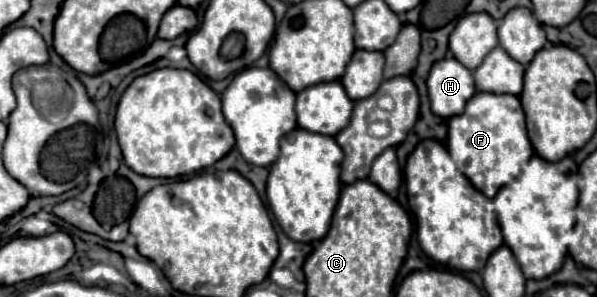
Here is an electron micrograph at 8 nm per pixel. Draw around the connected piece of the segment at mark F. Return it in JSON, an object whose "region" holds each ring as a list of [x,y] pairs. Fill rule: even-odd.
{"region":[[[476,93],[466,103],[462,115],[450,117],[446,149],[460,171],[486,197],[494,197],[500,187],[512,183],[512,179],[522,171],[522,165],[536,155],[526,137],[524,113],[518,97],[496,93]]]}

